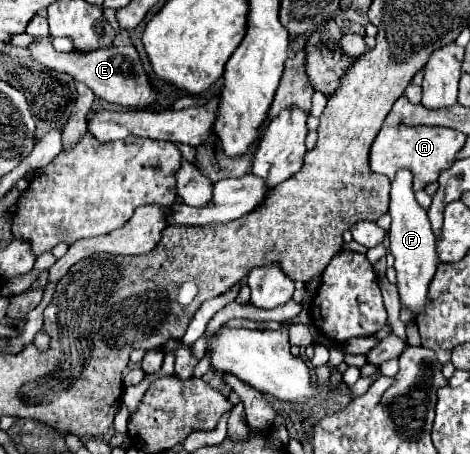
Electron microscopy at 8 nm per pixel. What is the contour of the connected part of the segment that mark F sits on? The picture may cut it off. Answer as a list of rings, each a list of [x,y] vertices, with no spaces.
[[[400,169],[394,177],[394,181],[392,181],[390,211],[388,211],[390,217],[392,217],[392,225],[390,225],[388,237],[390,237],[390,253],[396,259],[394,269],[398,273],[400,303],[406,305],[408,309],[412,309],[414,313],[420,313],[420,309],[426,305],[426,291],[428,291],[428,283],[432,281],[432,277],[436,273],[438,257],[436,257],[436,251],[434,251],[436,237],[432,233],[428,213],[424,209],[420,209],[420,205],[414,197],[412,179],[414,177],[408,169]]]

